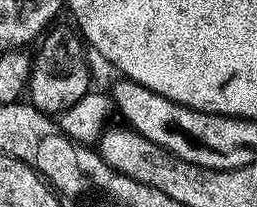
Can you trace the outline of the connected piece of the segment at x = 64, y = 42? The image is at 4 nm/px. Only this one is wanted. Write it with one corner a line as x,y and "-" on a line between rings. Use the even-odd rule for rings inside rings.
58,22
41,37
38,53
32,56
30,78
27,82
29,103
49,116
57,116
90,90
90,68
86,58
87,45
69,23

